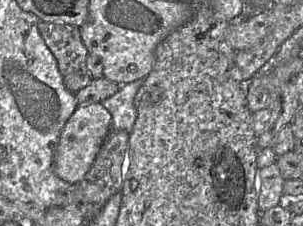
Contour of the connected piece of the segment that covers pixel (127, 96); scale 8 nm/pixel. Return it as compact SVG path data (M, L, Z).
M143 80L120 85L113 96L100 102L111 114L111 130L131 131L137 118L135 97L142 85Z

